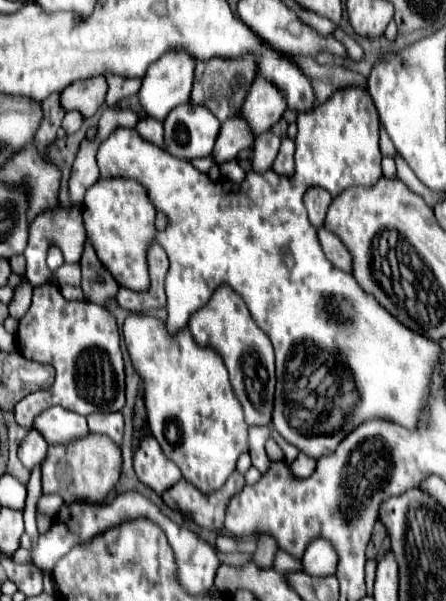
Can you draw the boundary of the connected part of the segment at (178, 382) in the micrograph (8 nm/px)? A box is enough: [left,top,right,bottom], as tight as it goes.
[117,245,247,493]

